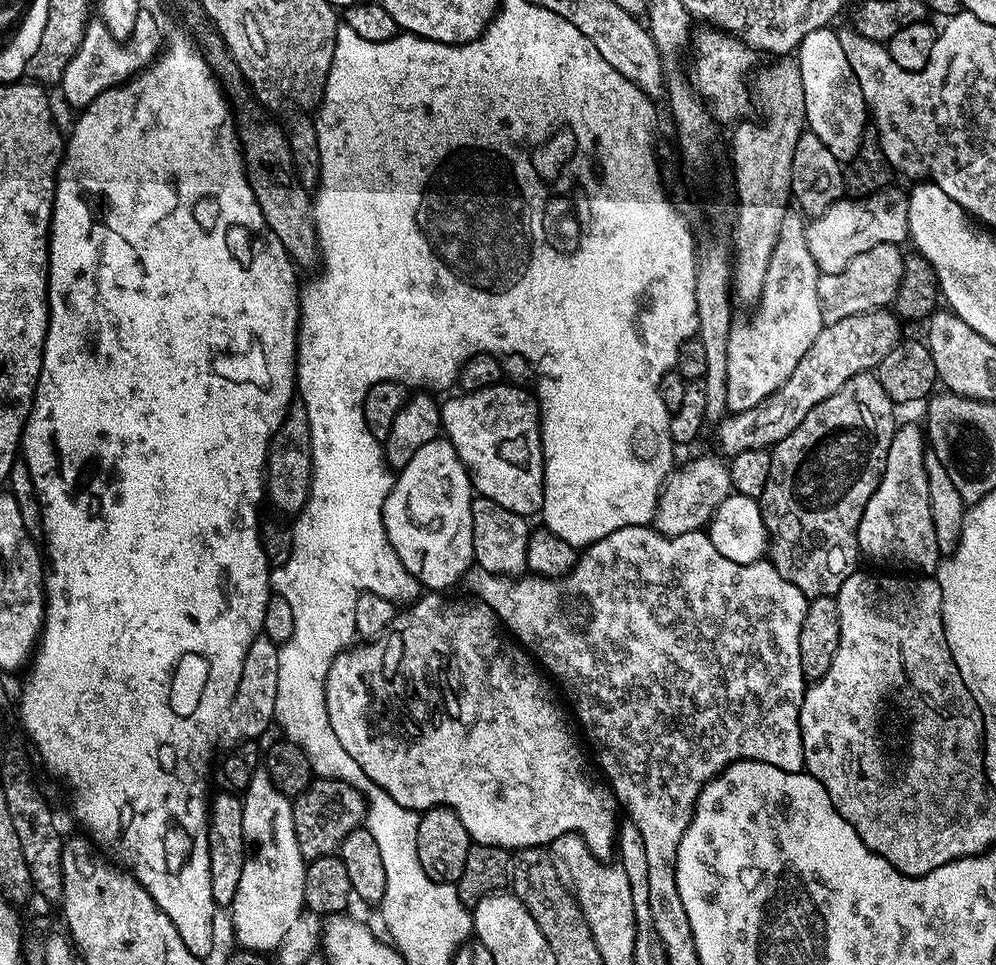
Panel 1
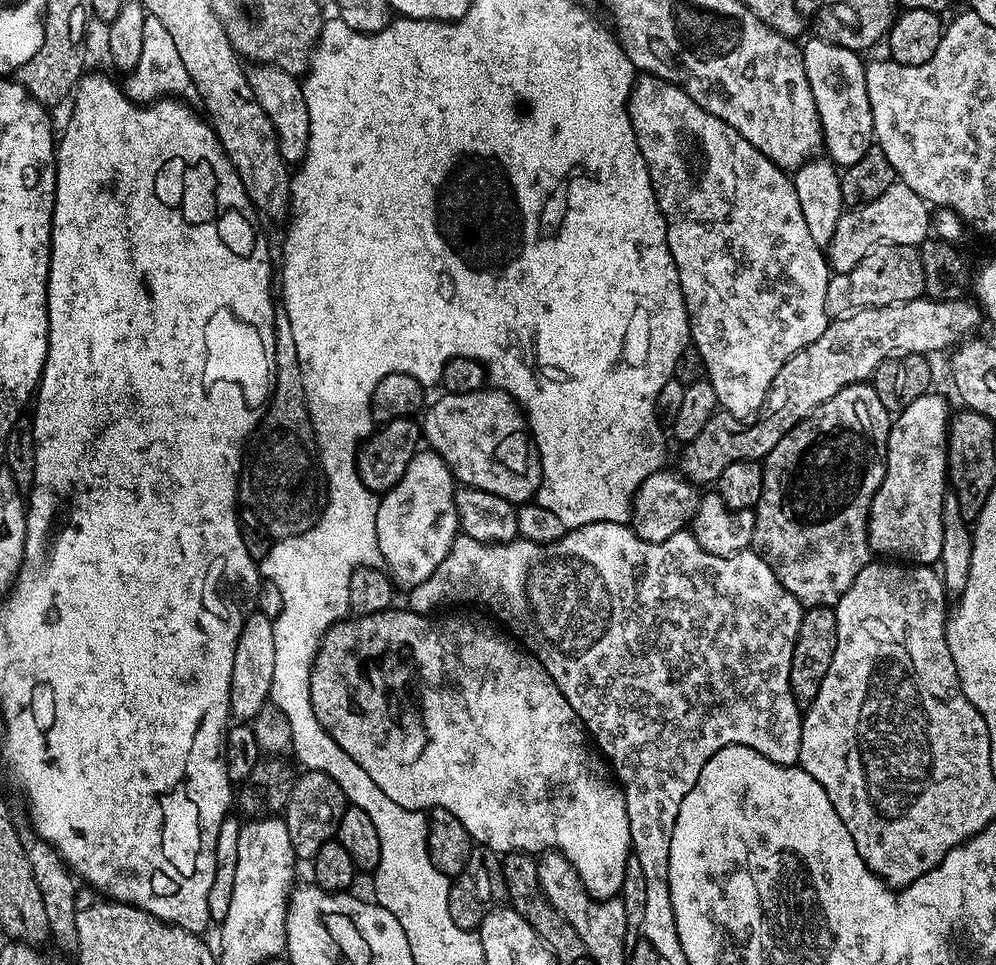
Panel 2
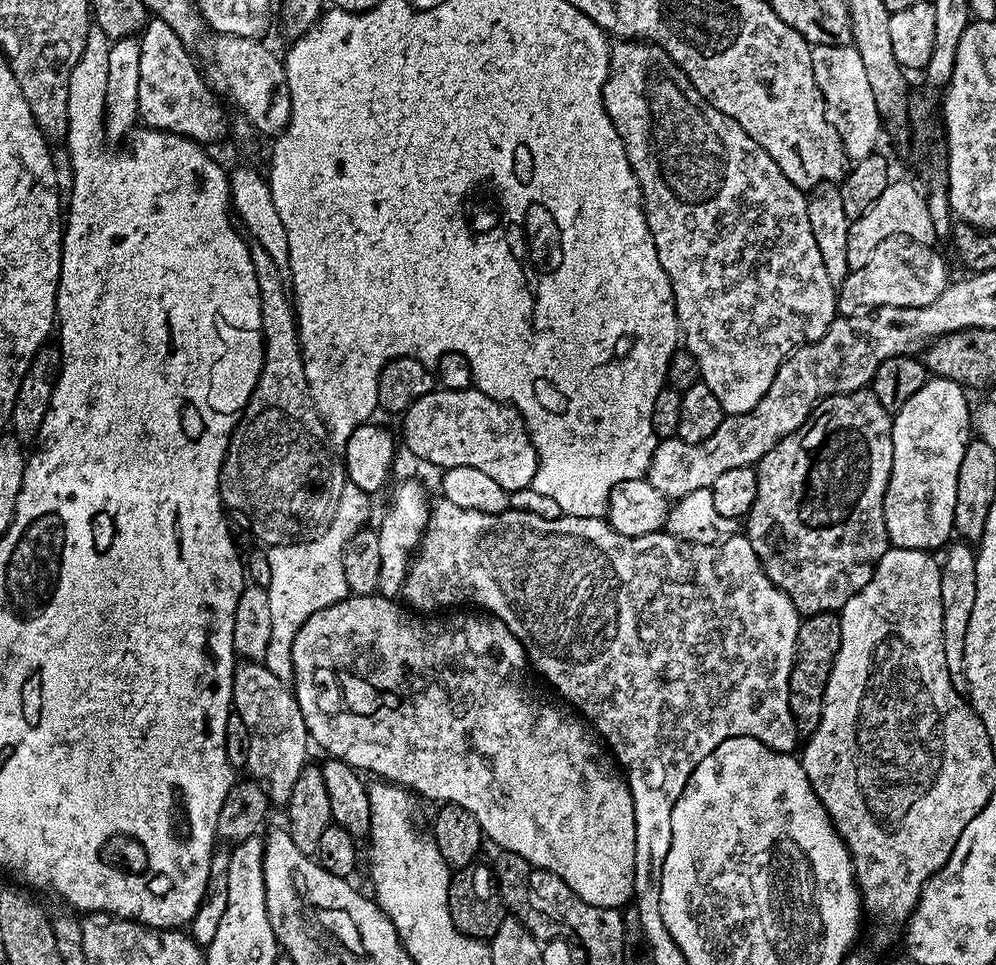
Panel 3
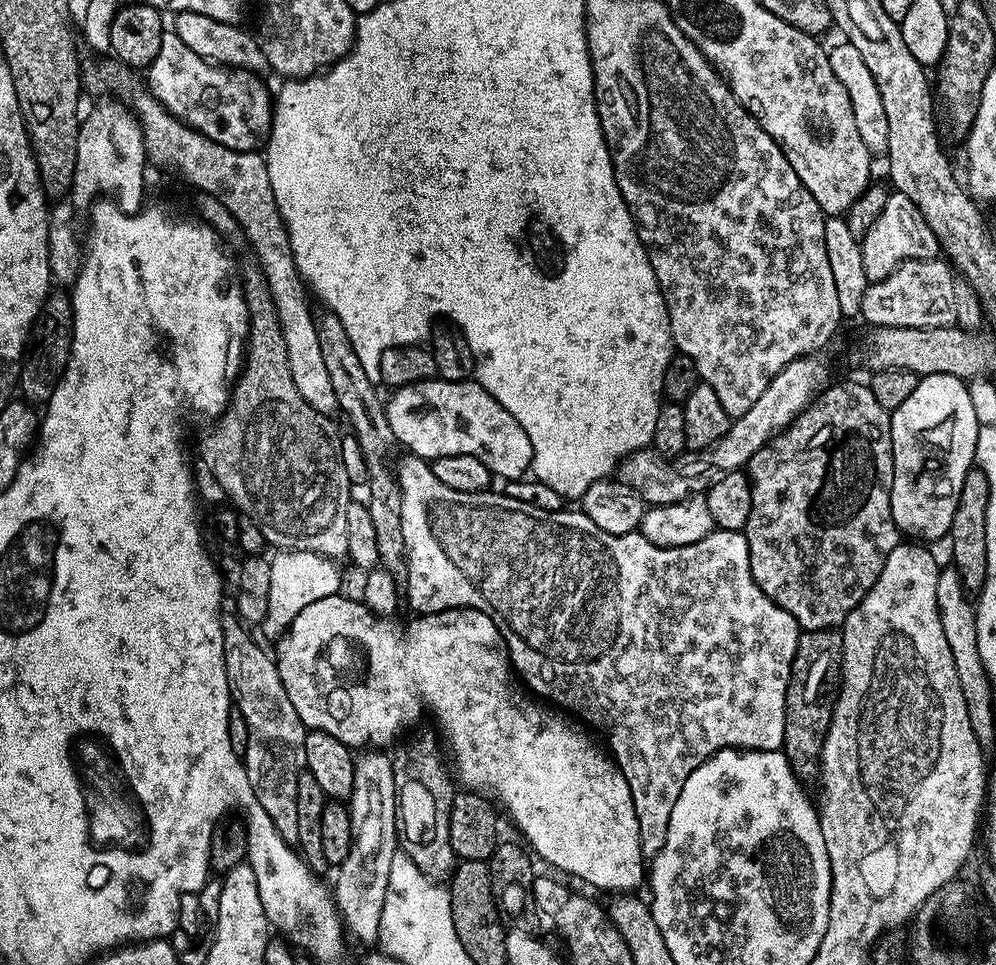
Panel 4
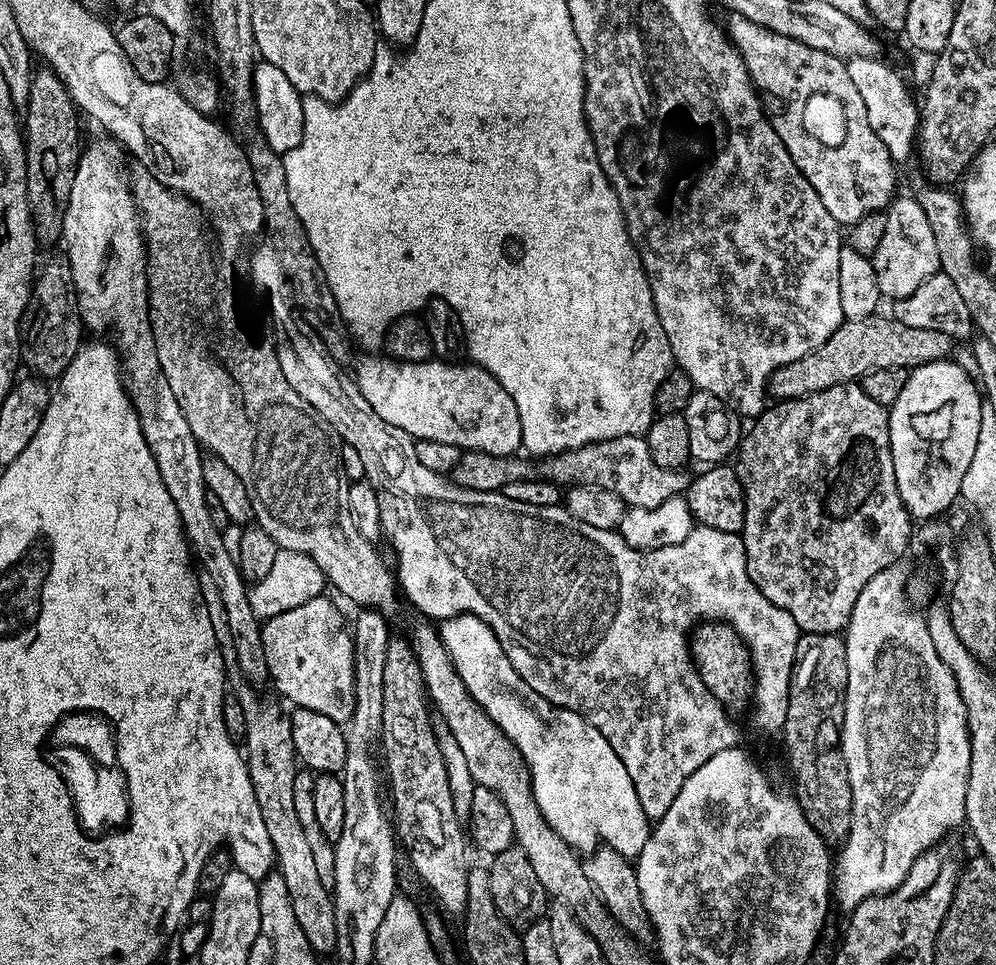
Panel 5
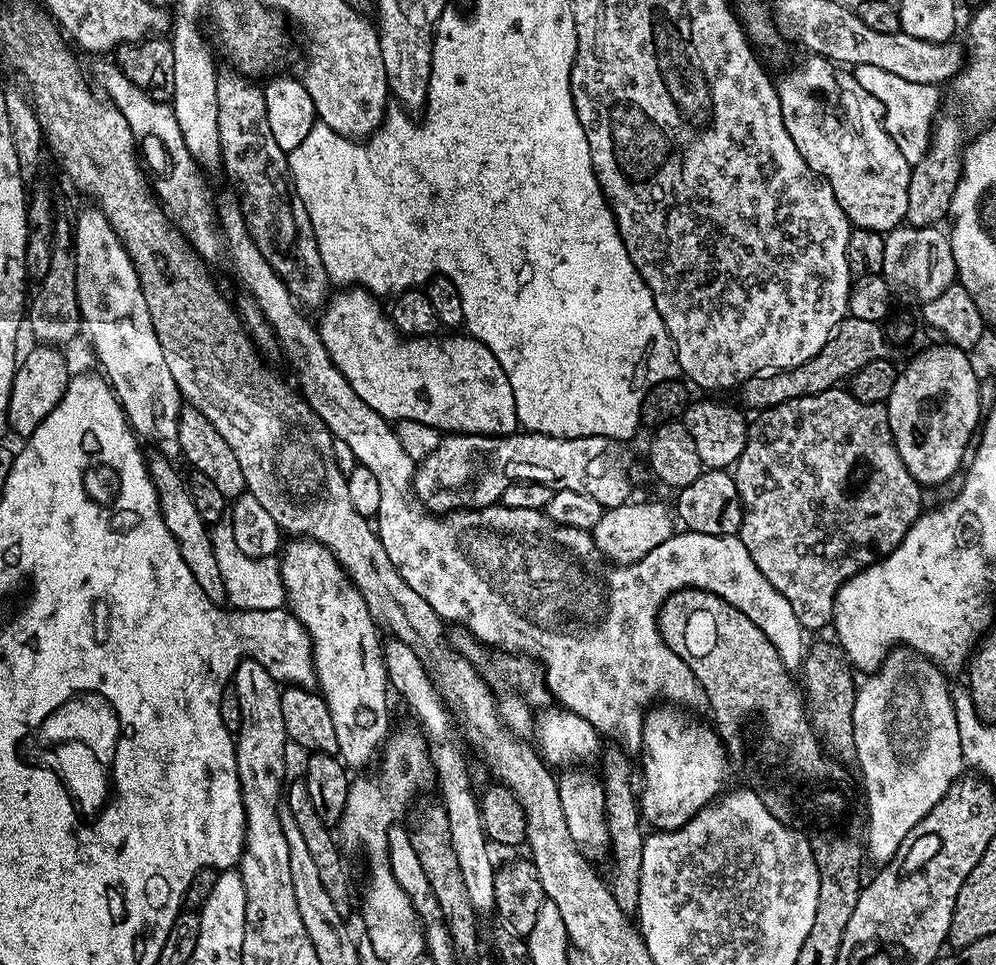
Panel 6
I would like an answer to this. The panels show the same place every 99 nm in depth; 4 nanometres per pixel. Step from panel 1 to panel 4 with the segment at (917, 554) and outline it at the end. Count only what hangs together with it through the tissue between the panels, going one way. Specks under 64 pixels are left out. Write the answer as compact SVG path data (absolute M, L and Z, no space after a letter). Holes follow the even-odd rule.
M930 374L917 379L914 394L891 414L894 478L890 506L896 529L916 542L940 540L952 531L954 510L962 482L974 466L980 433L968 385L950 374Z

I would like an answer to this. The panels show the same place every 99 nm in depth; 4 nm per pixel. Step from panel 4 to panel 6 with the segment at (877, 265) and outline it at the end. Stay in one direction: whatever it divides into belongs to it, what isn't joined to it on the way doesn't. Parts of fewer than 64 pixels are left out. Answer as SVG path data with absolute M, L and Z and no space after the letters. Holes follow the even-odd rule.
M900 225L884 236L884 262L881 276L895 297L925 304L938 298L957 281L951 239L939 227L916 228Z

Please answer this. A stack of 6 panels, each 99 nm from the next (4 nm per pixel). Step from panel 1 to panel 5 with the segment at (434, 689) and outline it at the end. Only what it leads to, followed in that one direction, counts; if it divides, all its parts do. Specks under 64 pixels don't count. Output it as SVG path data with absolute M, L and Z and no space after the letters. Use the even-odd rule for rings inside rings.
M324 594L315 596L302 606L294 606L294 610L286 610L286 614L263 621L260 633L264 652L269 661L274 662L275 675L276 672L280 675L280 692L288 696L289 705L314 710L314 714L326 714L326 718L334 718L336 724L344 726L356 709L356 650L351 631L344 629L339 610L326 597ZM467 614L451 616L439 625L438 631L454 662L456 673L462 678L474 702L524 755L524 761L532 775L534 798L538 802L538 810L542 810L542 818L546 818L546 822L550 822L554 831L577 853L594 852L604 845L629 858L640 856L642 846L646 846L650 821L646 810L642 810L642 802L638 802L638 790L634 790L634 782L630 782L630 774L626 774L622 758L614 754L614 746L610 746L610 742L606 742L606 738L602 738L602 734L598 734L598 730L594 730L594 726L590 726L577 712L558 708L542 698L542 694L535 692L520 677L518 670L514 670L494 630L490 630L490 626L482 622L482 618Z

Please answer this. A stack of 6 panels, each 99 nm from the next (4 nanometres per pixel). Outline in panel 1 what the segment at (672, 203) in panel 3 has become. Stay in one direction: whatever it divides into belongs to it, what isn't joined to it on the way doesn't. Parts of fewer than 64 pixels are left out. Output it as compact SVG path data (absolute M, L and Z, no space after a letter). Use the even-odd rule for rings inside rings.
M789 214L784 217L782 230L778 234L778 240L774 246L774 252L770 254L770 264L766 266L766 282L762 282L762 294L759 304L755 305L752 316L752 324L733 323L728 334L728 365L726 366L726 402L728 412L741 412L758 406L770 394L794 374L794 366L802 362L802 354L814 346L814 338L825 326L822 318L822 306L818 302L818 282L822 273L810 254L810 246L806 246L806 234L804 233L806 220L803 215Z

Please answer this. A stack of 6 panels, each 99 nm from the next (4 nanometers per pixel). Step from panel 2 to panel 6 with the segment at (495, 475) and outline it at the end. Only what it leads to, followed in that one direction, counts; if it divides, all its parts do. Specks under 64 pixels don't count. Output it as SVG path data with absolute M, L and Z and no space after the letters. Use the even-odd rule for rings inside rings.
M350 288L346 292L348 293L348 302L336 304L336 306L340 306L340 324L342 324L342 328L335 328L334 332L330 332L330 336L323 338L323 345L326 346L327 353L330 354L330 358L337 370L350 383L351 389L358 395L358 398L366 402L366 406L370 406L370 410L374 410L389 422L399 422L402 420L424 422L426 426L434 426L444 434L476 432L479 436L510 436L517 431L518 421L516 418L516 407L514 406L514 390L510 390L510 378L506 378L506 370L502 370L498 358L494 358L494 354L481 340L473 340L467 334L461 334L461 336L456 336L460 334L452 334L449 335L452 337L444 340L432 340L436 338L426 336L402 339L393 326L391 319L385 314L385 311L383 314L379 306L381 303L367 289Z

